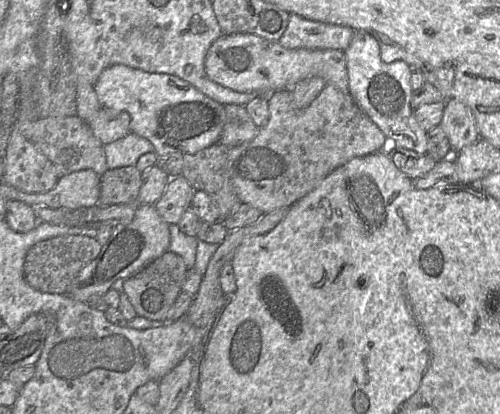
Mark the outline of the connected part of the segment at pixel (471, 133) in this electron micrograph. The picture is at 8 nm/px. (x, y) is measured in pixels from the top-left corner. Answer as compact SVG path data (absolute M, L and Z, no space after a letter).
M456 99L446 100L439 125L448 137L451 154L480 139L471 109Z

